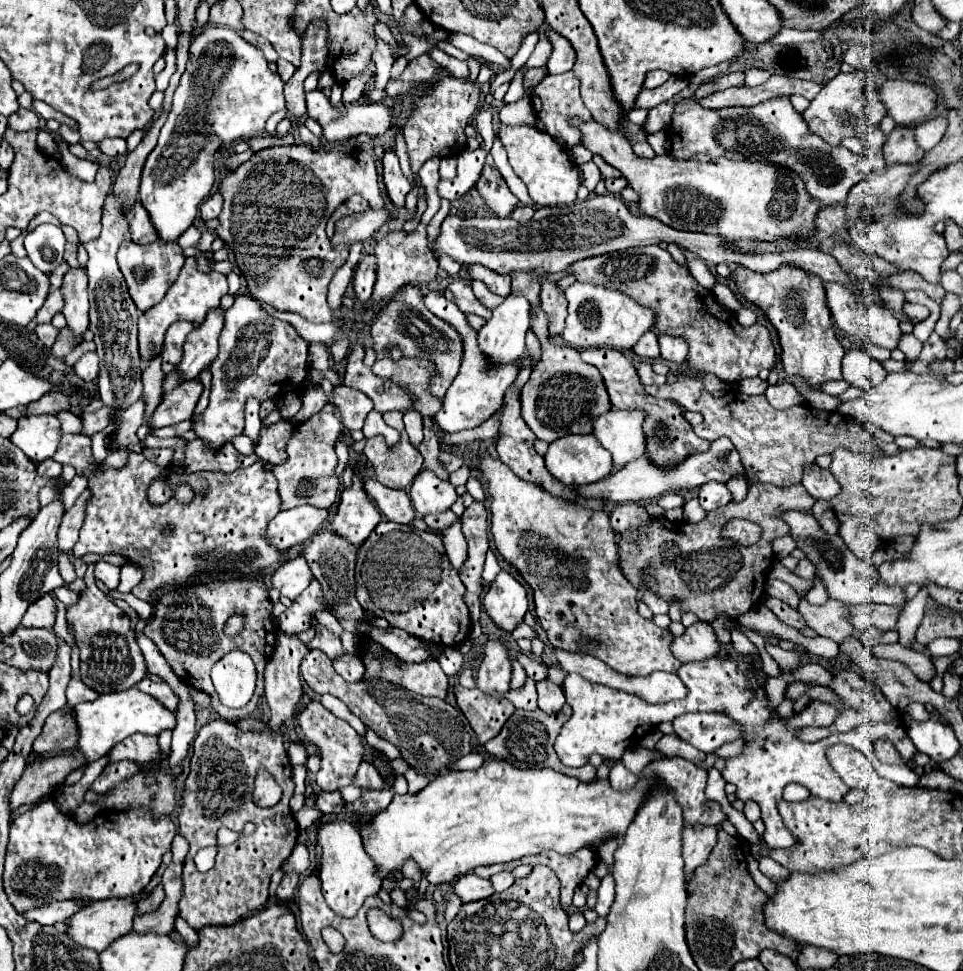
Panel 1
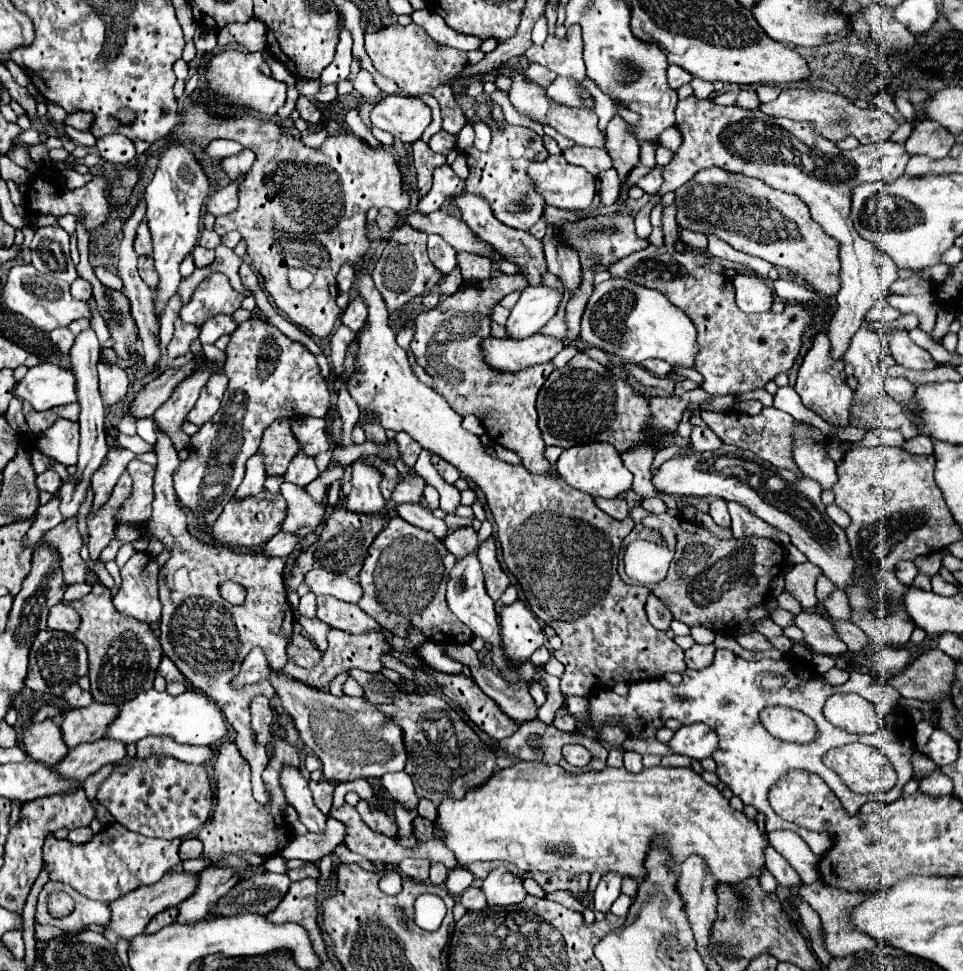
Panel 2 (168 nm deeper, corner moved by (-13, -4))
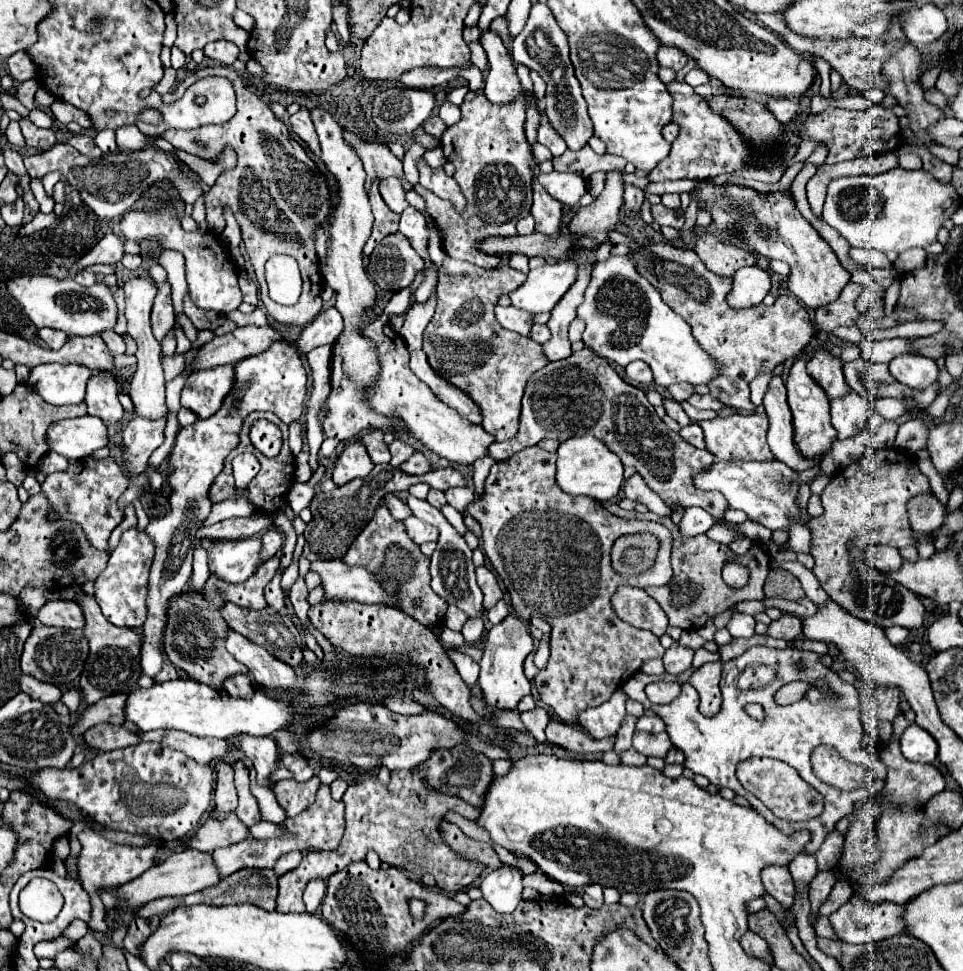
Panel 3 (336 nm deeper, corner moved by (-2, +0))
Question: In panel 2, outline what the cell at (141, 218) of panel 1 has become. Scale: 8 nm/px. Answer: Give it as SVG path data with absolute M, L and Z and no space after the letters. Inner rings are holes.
M144 221L138 225L136 229L136 237L134 237L134 251L138 255L150 255L152 251L152 239L150 239L150 233L148 233L148 225L144 225Z

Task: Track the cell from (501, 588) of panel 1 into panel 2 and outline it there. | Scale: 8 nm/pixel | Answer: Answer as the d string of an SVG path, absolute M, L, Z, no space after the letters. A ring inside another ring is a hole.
M516 601L508 607L502 607L500 613L500 629L502 629L502 649L504 657L508 659L508 667L504 673L500 673L510 685L526 683L528 689L532 687L532 681L524 681L518 673L520 663L528 663L532 653L540 649L546 641L546 635L534 617L534 613L522 603Z

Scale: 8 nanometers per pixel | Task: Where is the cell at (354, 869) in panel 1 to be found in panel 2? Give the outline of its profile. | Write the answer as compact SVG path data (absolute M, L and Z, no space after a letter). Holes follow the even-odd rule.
M284 765L280 771L280 787L286 795L290 807L296 809L298 819L308 827L308 831L322 831L326 827L326 815L316 809L312 801L312 793L308 789L308 781L300 773L298 767Z

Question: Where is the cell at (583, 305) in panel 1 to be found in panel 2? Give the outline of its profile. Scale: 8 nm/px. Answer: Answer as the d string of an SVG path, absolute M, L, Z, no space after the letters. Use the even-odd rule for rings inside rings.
M616 277L596 285L596 293L592 293L586 305L580 331L584 343L594 345L604 353L618 355L636 365L656 357L670 363L674 371L694 367L694 359L700 351L696 335L696 327L686 313L672 305L660 291Z

